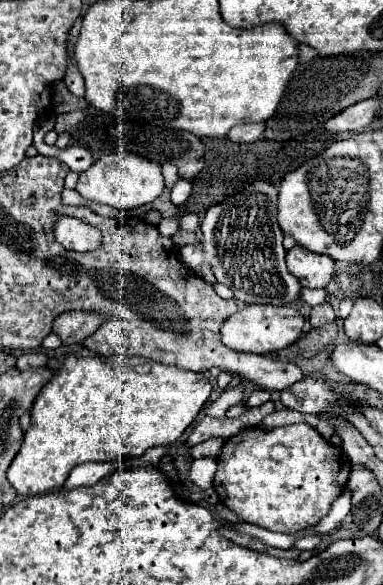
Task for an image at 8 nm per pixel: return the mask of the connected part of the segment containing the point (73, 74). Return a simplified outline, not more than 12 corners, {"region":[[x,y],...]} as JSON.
{"region":[[67,60],[65,84],[77,98],[85,96],[79,70]]}

